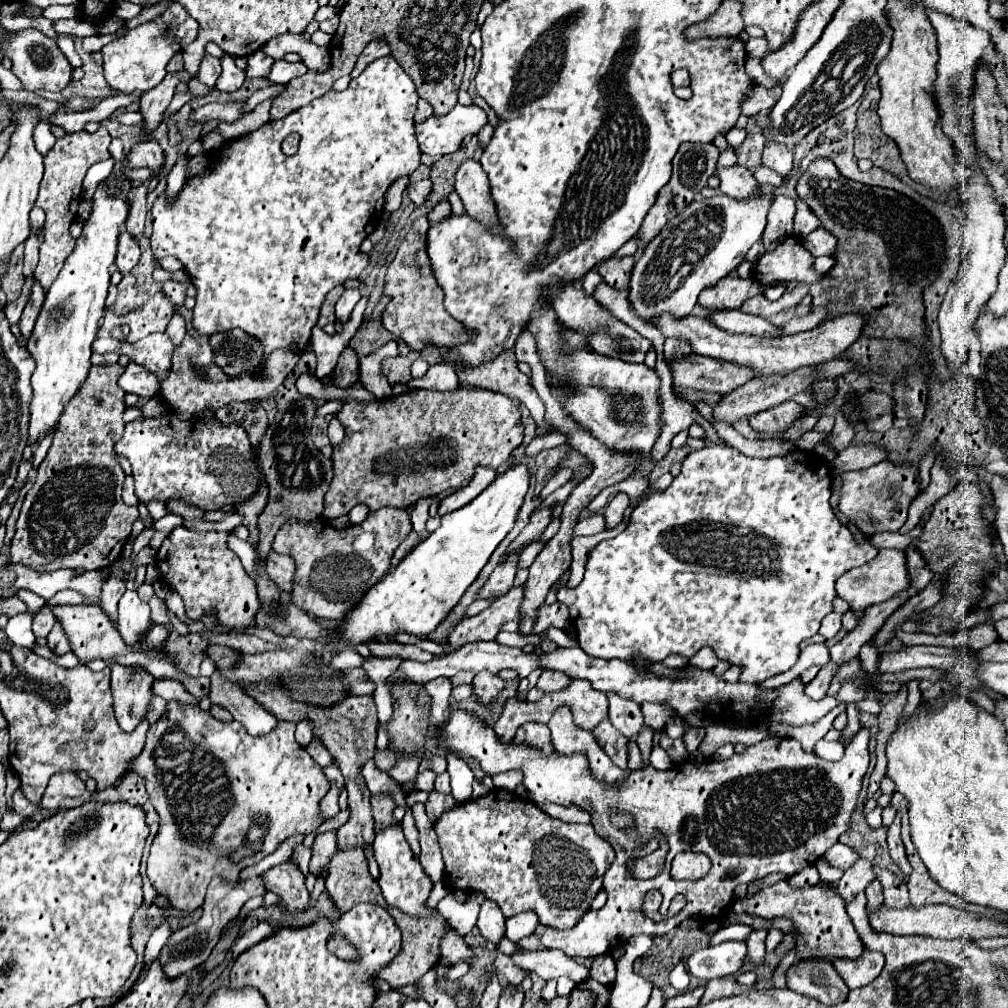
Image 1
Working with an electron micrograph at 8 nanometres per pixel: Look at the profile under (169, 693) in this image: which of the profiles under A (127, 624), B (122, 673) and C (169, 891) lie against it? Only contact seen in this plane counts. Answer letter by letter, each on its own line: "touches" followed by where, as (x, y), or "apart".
A: apart
B: touches (151, 687)
C: touches (182, 701)

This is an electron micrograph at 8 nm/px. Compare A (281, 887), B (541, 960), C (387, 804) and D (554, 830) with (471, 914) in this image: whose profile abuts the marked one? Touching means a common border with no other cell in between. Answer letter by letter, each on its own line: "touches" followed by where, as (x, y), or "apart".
A: apart
B: apart
C: apart
D: touches (479, 891)

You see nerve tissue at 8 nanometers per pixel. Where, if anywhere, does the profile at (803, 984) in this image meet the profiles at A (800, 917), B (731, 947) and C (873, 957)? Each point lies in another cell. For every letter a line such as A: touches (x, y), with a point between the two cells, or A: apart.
A: touches (815, 958)
B: apart
C: touches (840, 975)

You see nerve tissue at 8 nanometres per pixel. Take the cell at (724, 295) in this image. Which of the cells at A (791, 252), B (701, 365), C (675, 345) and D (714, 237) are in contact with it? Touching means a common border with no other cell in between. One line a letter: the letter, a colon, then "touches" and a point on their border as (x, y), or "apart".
A: touches (758, 282)
B: apart
C: apart
D: touches (713, 284)

